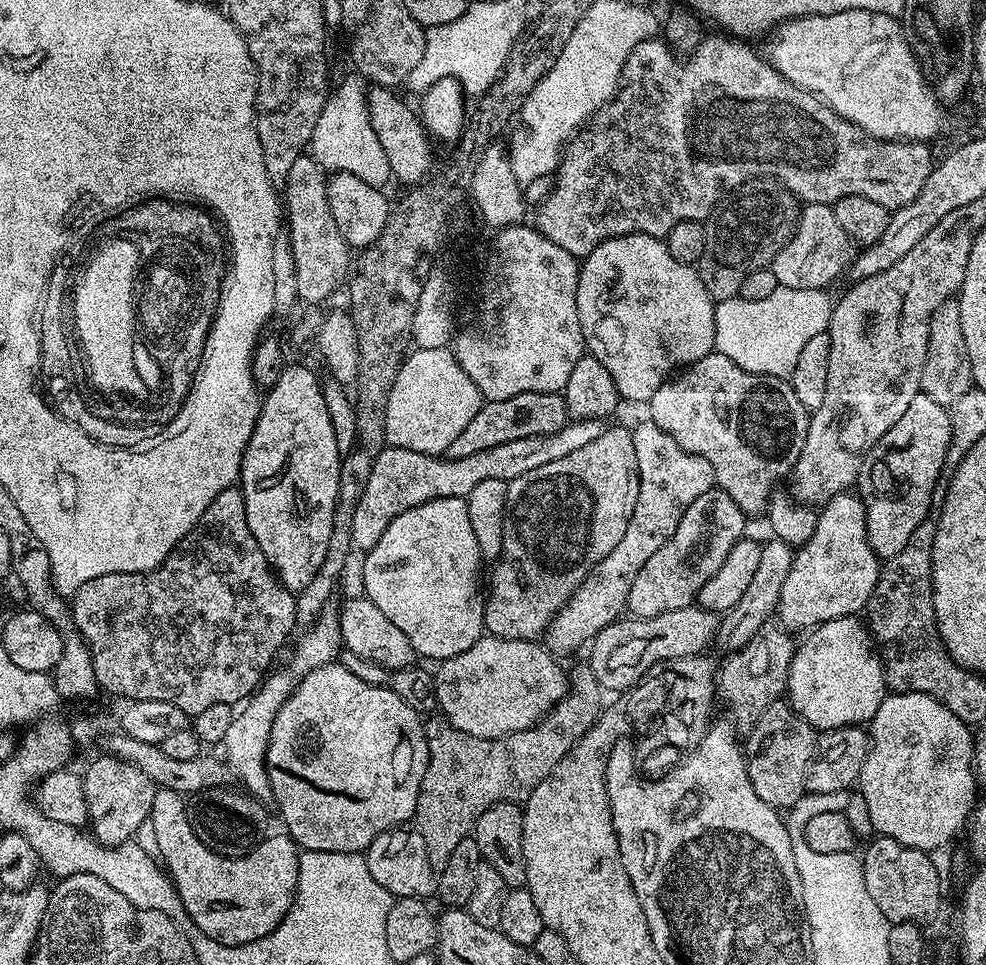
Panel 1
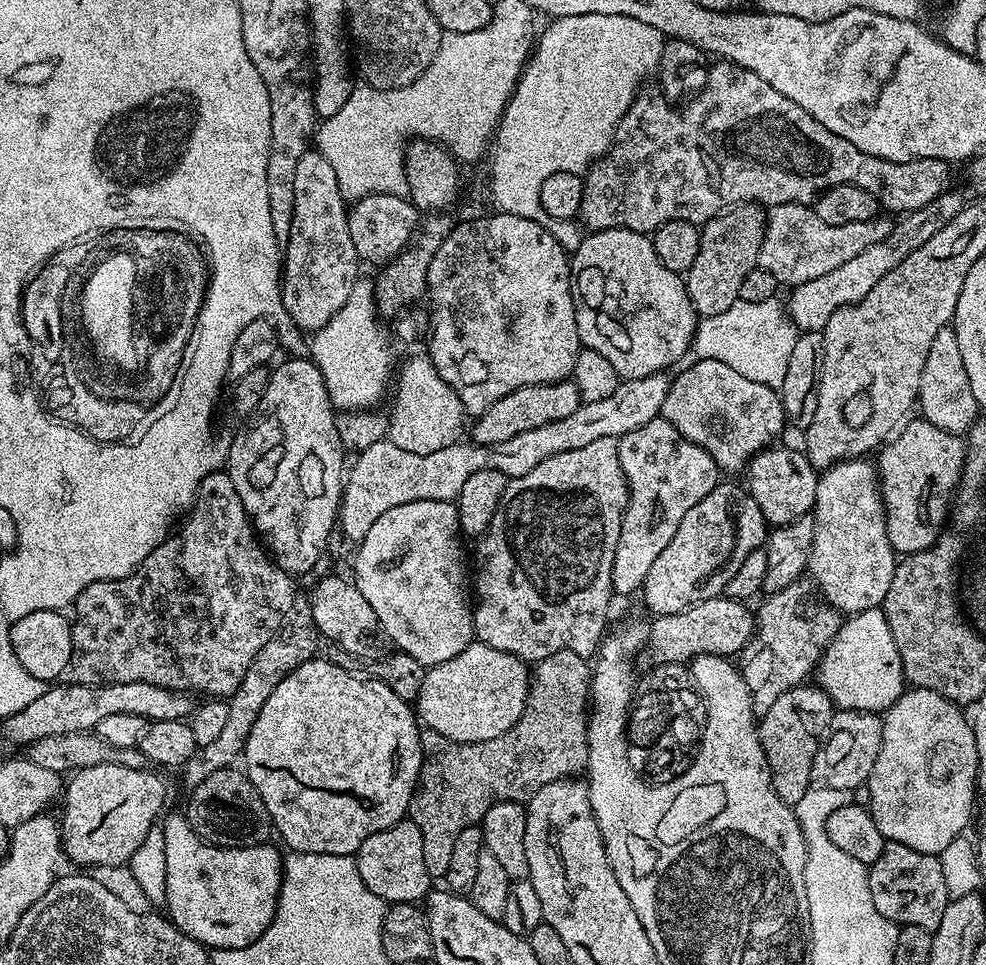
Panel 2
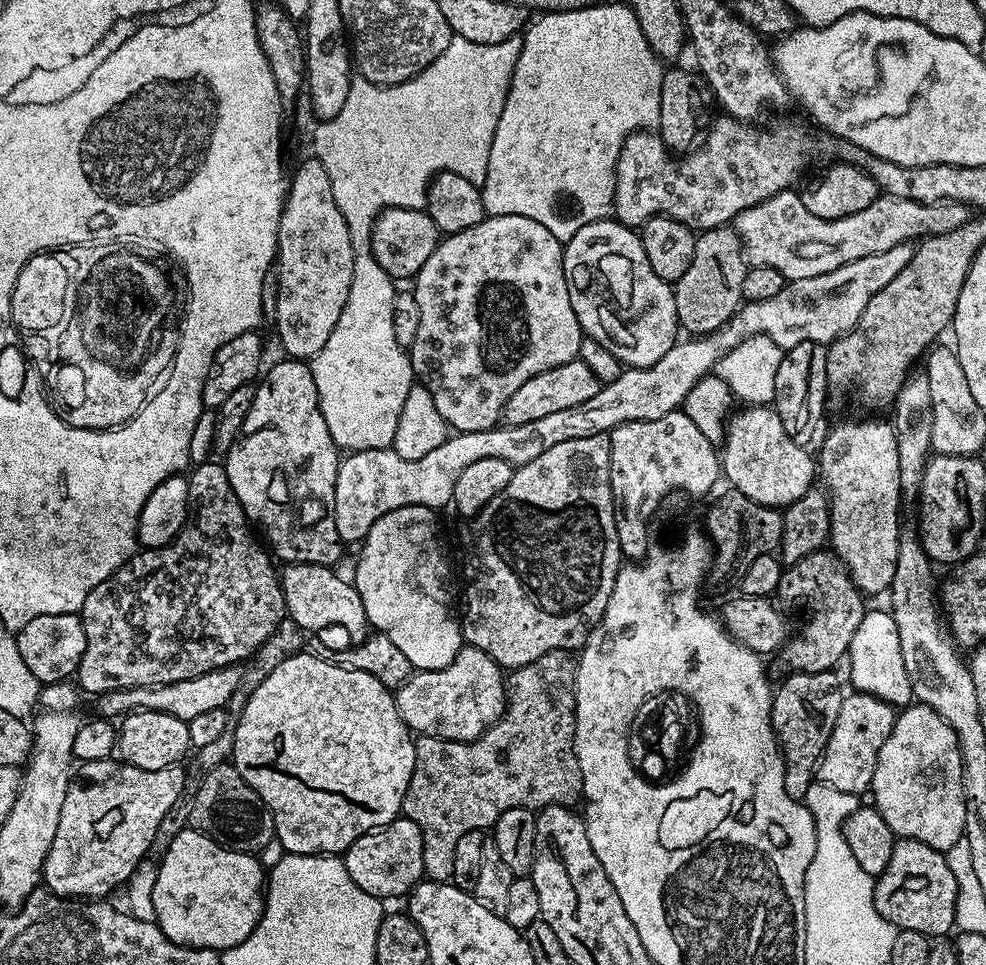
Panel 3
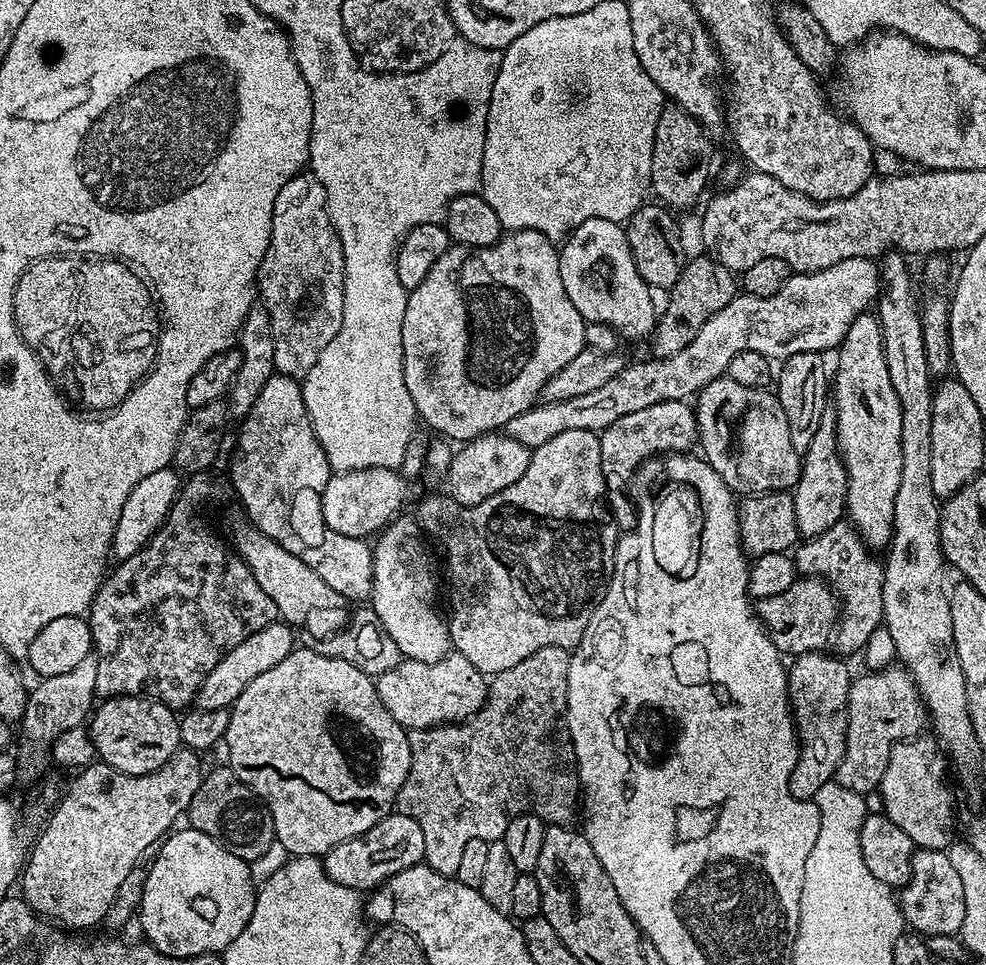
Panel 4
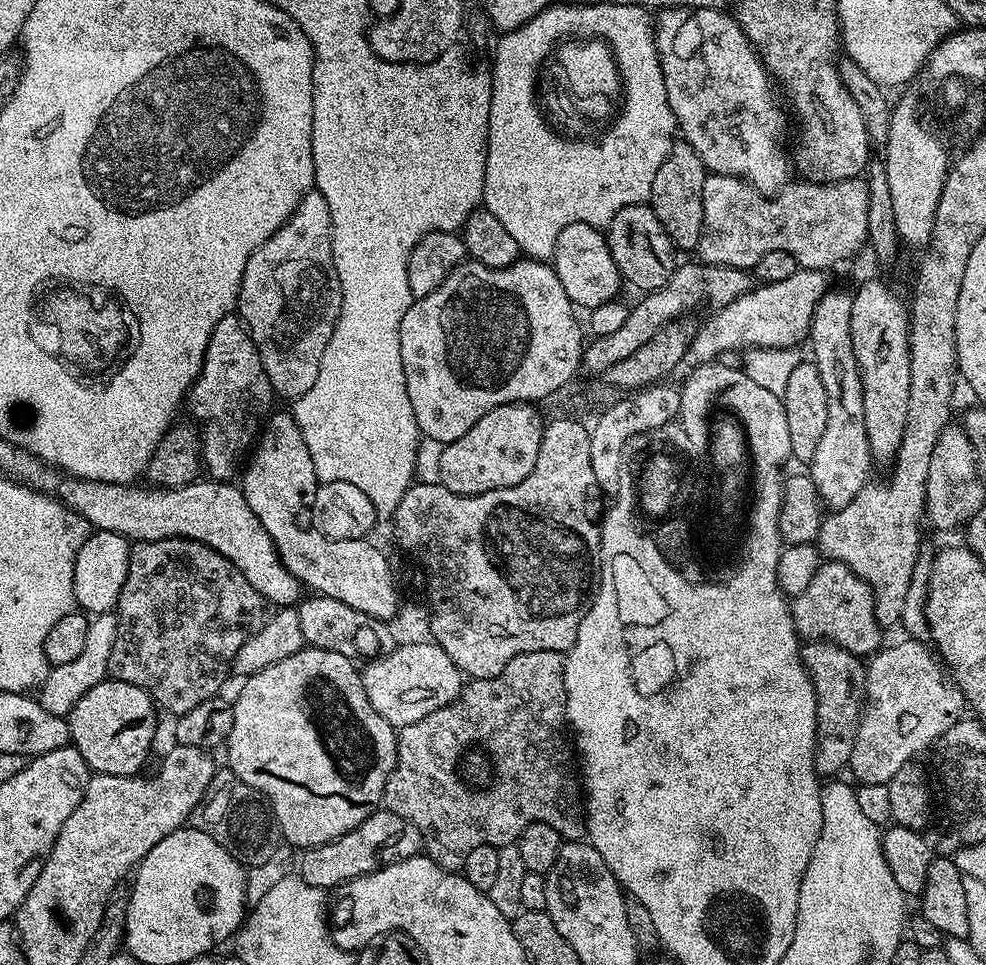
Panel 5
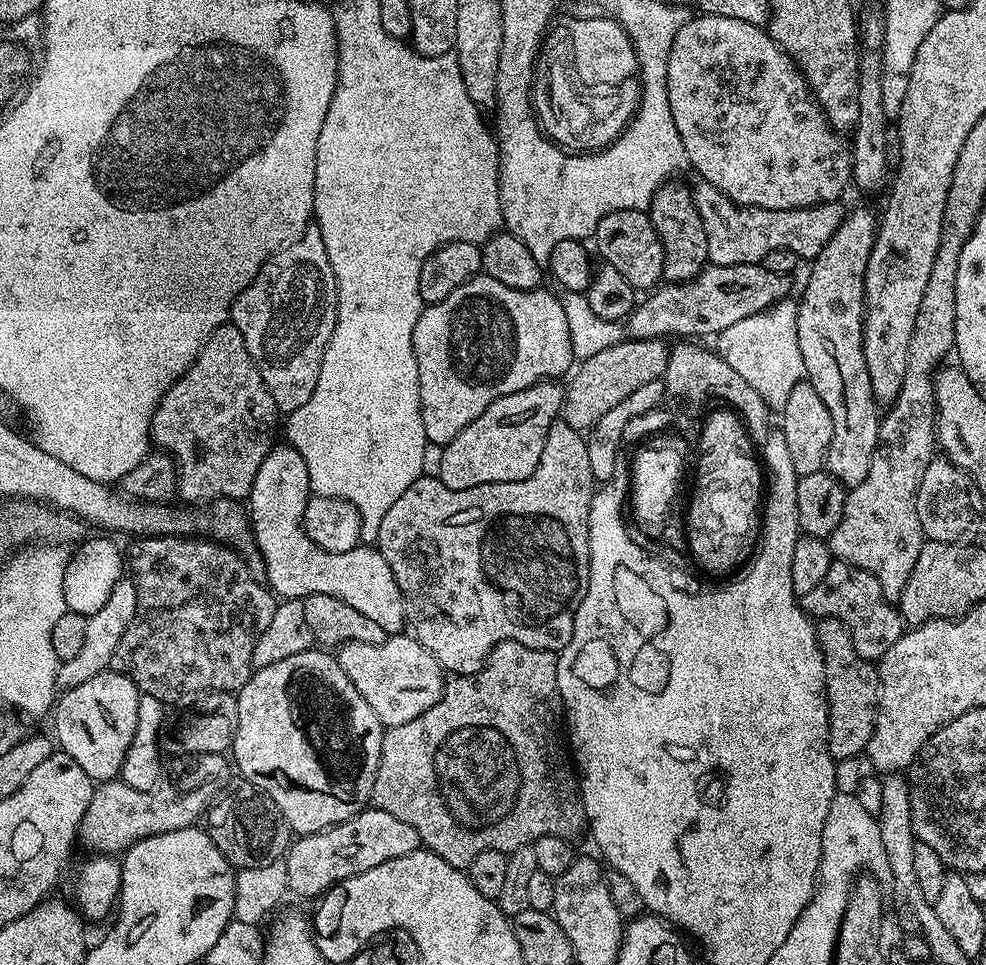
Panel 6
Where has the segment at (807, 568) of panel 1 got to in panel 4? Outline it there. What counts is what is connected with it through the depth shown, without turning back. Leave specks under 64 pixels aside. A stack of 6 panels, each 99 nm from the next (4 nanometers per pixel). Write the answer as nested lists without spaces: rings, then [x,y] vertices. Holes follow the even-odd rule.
[[[865,314],[854,318],[850,330],[844,335],[834,364],[834,411],[836,413],[836,437],[840,456],[844,459],[848,475],[848,507],[846,516],[854,525],[869,549],[887,549],[892,543],[892,519],[894,498],[898,494],[898,482],[902,478],[902,406],[894,385],[890,382],[890,370],[886,368],[884,339],[880,321],[875,315]]]

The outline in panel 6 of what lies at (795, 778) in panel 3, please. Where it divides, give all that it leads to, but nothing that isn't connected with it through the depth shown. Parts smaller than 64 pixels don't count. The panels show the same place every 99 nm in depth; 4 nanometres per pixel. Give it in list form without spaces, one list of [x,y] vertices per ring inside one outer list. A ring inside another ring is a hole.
[[[820,618],[815,621],[815,625],[826,674],[828,745],[832,759],[843,762],[859,752],[861,755],[874,734],[880,698],[880,677],[877,665],[873,661],[863,660],[858,650],[854,650],[850,630],[838,618]]]

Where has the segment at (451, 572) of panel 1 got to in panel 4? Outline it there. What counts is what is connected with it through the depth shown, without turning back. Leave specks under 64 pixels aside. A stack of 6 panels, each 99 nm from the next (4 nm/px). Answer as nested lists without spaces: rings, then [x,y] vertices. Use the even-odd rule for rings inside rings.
[[[400,514],[395,517],[375,537],[372,548],[372,594],[370,606],[378,614],[382,626],[386,626],[386,634],[394,638],[401,657],[418,662],[438,662],[453,651],[452,635],[448,633],[448,621],[445,613],[440,613],[436,605],[436,572],[432,569],[432,556],[424,545],[425,533],[419,523],[411,515]]]

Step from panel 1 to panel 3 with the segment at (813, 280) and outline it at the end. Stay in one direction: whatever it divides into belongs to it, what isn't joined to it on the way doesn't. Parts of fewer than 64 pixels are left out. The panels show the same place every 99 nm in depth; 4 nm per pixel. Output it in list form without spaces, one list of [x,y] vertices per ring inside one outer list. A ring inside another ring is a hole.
[[[789,190],[739,212],[734,227],[740,235],[744,258],[751,267],[770,266],[789,281],[818,278],[818,274],[830,274],[830,270],[838,270],[838,266],[846,266],[846,262],[882,254],[890,250],[890,246],[958,230],[958,226],[968,223],[969,219],[970,208],[966,204],[919,204],[881,194],[866,210],[858,210],[858,214],[827,220],[810,214],[810,210],[802,206],[799,195]]]

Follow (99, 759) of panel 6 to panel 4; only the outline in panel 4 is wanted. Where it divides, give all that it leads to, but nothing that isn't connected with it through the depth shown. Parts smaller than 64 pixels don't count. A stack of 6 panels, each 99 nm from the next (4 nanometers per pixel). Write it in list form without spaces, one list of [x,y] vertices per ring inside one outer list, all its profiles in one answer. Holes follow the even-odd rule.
[[[118,696],[101,704],[91,713],[90,731],[96,755],[107,767],[122,770],[122,774],[150,774],[177,755],[180,722],[173,709],[146,696]]]

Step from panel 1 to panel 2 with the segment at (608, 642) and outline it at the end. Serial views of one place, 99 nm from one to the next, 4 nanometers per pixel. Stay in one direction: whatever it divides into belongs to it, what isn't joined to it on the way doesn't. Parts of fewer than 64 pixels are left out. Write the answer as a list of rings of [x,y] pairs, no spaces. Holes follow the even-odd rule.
[[[727,594],[709,596],[707,600],[698,602],[690,606],[685,612],[670,614],[669,616],[657,616],[650,624],[650,648],[652,644],[652,664],[659,666],[662,664],[682,664],[687,665],[698,656],[723,656],[725,658],[735,657],[743,652],[755,633],[756,621],[753,609],[748,609],[749,605],[742,600],[733,600]]]

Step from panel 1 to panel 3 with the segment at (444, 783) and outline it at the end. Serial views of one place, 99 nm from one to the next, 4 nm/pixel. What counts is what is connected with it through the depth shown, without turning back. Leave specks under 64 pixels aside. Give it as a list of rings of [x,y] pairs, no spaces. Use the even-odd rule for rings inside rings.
[[[550,650],[550,654],[507,673],[504,713],[477,740],[443,740],[423,734],[415,737],[414,774],[406,786],[402,816],[422,830],[422,866],[427,879],[451,881],[458,838],[470,830],[491,829],[506,810],[539,810],[549,804],[572,806],[583,797],[582,770],[574,754],[575,725],[576,660],[571,651]]]

